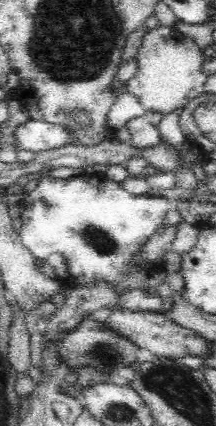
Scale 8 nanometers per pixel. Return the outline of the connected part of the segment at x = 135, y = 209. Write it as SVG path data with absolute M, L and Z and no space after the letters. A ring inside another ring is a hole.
M104 175L98 176L78 176L68 179L58 179L54 177L42 177L42 180L38 182L38 186L34 188L28 195L25 196L20 204L20 231L19 235L23 246L40 262L46 262L53 266L55 269L64 269L70 276L74 276L74 284L88 284L92 281L116 281L118 287L120 287L120 293L124 294L126 290L133 290L134 288L146 287L146 280L152 274L153 271L160 268L160 262L157 262L149 267L142 268L140 272L133 270L129 259L136 254L136 250L150 238L156 232L156 229L164 222L166 213L171 207L171 200L168 200L162 196L150 197L147 194L144 196L136 196L128 192L123 188L122 184L106 178Z

